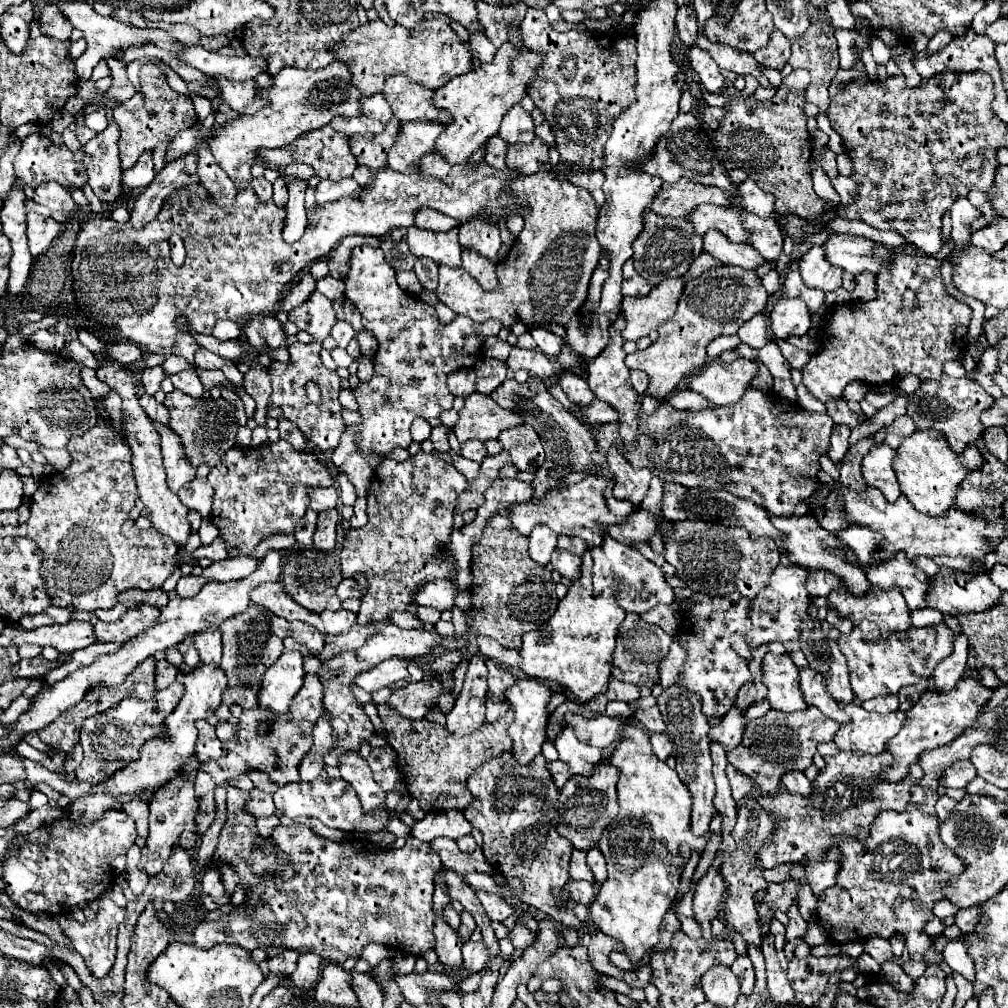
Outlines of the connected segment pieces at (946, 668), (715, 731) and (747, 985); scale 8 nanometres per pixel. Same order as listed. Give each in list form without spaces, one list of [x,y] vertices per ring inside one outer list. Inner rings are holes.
[[[957,634],[953,640],[953,652],[941,664],[935,668],[933,678],[935,678],[935,688],[937,690],[951,690],[959,678],[965,674],[967,666],[967,640],[965,634]]]
[[[733,704],[733,708],[729,708],[729,712],[719,720],[719,724],[711,726],[709,740],[721,742],[725,750],[737,746],[743,734],[743,720],[745,720],[745,712]]]
[[[747,954],[737,956],[737,960],[733,962],[731,970],[733,970],[733,974],[739,978],[739,982],[741,982],[741,992],[743,992],[743,994],[751,994],[751,990],[753,990],[753,982],[755,982],[755,974],[753,974],[751,958],[749,958]]]

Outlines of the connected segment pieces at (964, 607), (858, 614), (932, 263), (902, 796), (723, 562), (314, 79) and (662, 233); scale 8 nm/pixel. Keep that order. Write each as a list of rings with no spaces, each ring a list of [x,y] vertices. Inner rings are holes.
[[[939,568],[939,572],[929,578],[929,596],[925,596],[925,602],[929,608],[935,608],[947,616],[961,616],[971,612],[983,612],[999,602],[1001,590],[989,580],[987,574],[965,574],[955,572],[949,568]]]
[[[893,586],[889,590],[871,588],[875,596],[855,598],[845,592],[845,588],[837,588],[827,596],[827,608],[835,610],[841,618],[851,620],[853,626],[869,620],[877,624],[881,636],[891,636],[891,632],[903,632],[911,628],[909,608],[901,596],[901,592]]]
[[[899,256],[891,270],[881,270],[877,278],[877,298],[869,302],[855,302],[837,306],[825,324],[821,350],[803,366],[803,386],[823,404],[841,398],[843,388],[851,380],[865,384],[885,384],[909,374],[925,380],[943,378],[943,362],[957,360],[963,354],[963,338],[971,320],[971,308],[947,294],[941,280],[941,260],[931,256]]]
[[[841,750],[839,754],[825,758],[825,768],[813,780],[813,792],[807,798],[789,792],[779,792],[773,798],[759,798],[759,804],[781,820],[771,842],[759,850],[761,866],[775,868],[779,864],[825,860],[827,850],[837,846],[837,836],[845,834],[863,840],[869,836],[869,826],[879,816],[879,812],[903,812],[905,804],[909,804],[911,786],[919,784],[923,772],[919,764],[913,764],[909,776],[897,784],[879,780],[877,776],[891,764],[893,756],[887,750],[877,756]]]
[[[683,520],[675,526],[675,536],[665,542],[665,560],[675,566],[677,576],[695,592],[709,596],[739,592],[745,598],[755,598],[755,594],[769,584],[769,576],[779,564],[779,546],[771,538],[757,538],[745,528],[699,520]]]
[[[339,60],[321,70],[283,68],[277,76],[273,76],[273,88],[263,90],[261,94],[271,100],[269,106],[261,108],[253,116],[237,116],[231,124],[217,128],[207,140],[215,160],[235,184],[249,182],[249,168],[257,158],[259,148],[281,148],[297,136],[329,124],[333,116],[361,114],[361,92],[357,92],[357,86],[351,84],[349,64],[341,64]]]
[[[645,214],[645,228],[633,242],[633,262],[637,272],[649,280],[651,286],[659,284],[663,278],[675,278],[683,276],[691,262],[701,254],[703,236],[695,234],[693,224],[687,220],[675,220],[669,216],[657,216],[657,214]]]

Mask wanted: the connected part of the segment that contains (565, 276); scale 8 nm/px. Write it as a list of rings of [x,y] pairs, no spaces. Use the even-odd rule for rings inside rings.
[[[539,170],[531,176],[519,176],[517,180],[513,180],[511,188],[517,194],[521,188],[521,200],[527,202],[531,212],[525,214],[523,218],[525,226],[521,234],[515,238],[509,254],[497,264],[499,290],[493,292],[493,300],[490,299],[492,291],[484,290],[463,267],[455,269],[445,265],[439,266],[437,297],[456,314],[469,316],[475,322],[485,322],[489,318],[495,318],[495,320],[501,320],[505,328],[511,328],[517,322],[525,326],[535,326],[535,324],[537,326],[553,326],[553,324],[565,326],[581,308],[587,296],[589,278],[601,256],[601,244],[595,238],[595,224],[597,224],[595,202],[591,194],[585,192],[583,188],[577,188],[571,182],[557,180],[545,170]]]

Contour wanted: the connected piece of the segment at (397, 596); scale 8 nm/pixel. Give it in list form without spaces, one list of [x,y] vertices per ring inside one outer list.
[[[415,454],[405,462],[395,462],[385,458],[379,468],[375,468],[369,492],[367,492],[367,504],[369,504],[369,522],[365,528],[359,530],[347,530],[343,548],[341,548],[341,574],[343,578],[353,578],[355,572],[363,572],[369,586],[377,586],[375,590],[369,590],[366,597],[361,600],[361,606],[357,613],[357,623],[365,625],[371,621],[382,621],[395,610],[407,610],[411,604],[411,594],[415,588],[423,582],[447,578],[451,574],[451,566],[441,560],[441,544],[449,540],[451,528],[453,528],[453,512],[459,494],[467,488],[465,476],[459,474],[451,464],[431,460],[431,454]]]

